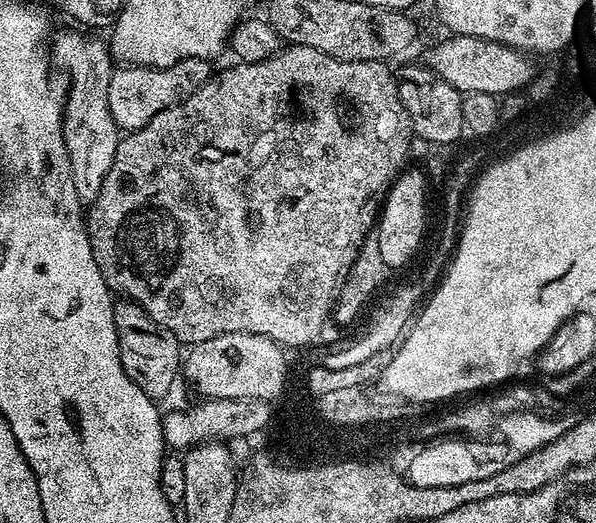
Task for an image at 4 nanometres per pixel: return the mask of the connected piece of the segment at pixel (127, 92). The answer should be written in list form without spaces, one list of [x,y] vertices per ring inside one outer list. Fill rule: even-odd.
[[[205,57],[184,59],[172,67],[149,69],[147,65],[115,68],[108,83],[108,105],[119,130],[133,131],[144,127],[160,111],[188,99],[212,76],[211,62]]]

